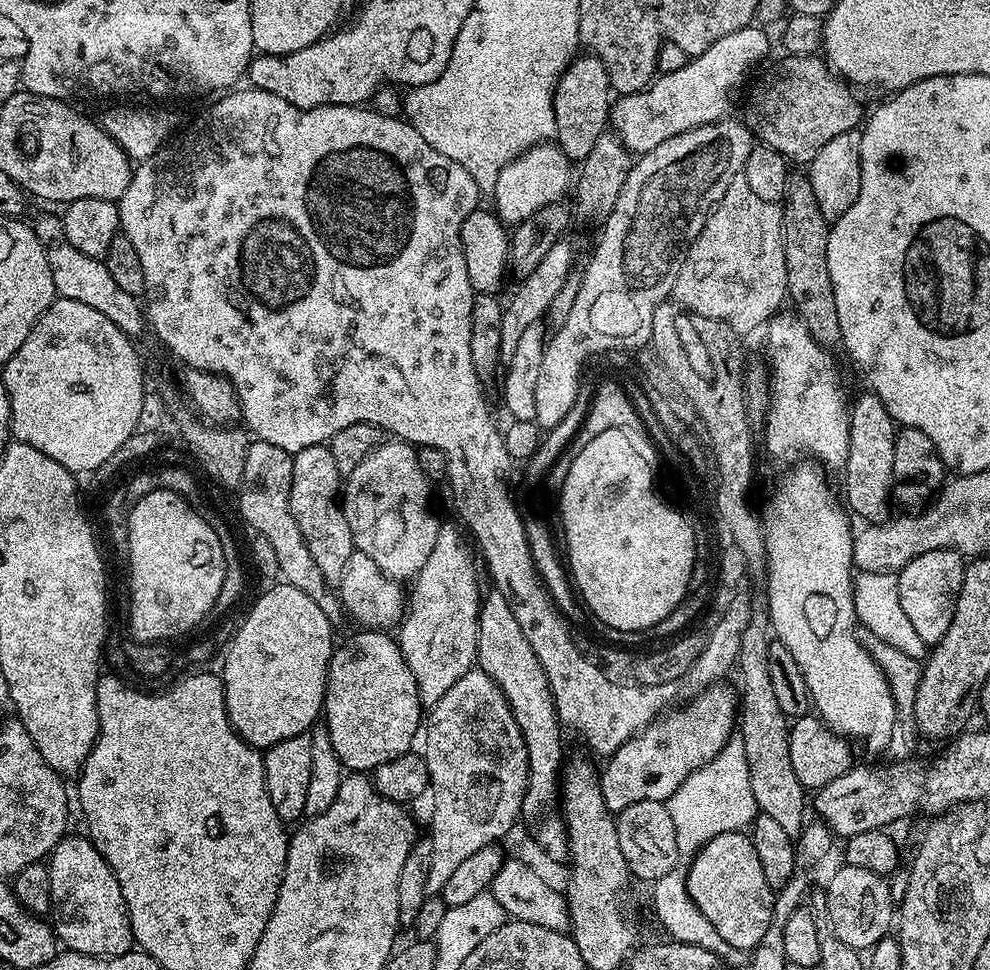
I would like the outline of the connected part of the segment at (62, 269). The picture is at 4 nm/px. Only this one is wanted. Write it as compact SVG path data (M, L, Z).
M59 215L40 216L34 220L34 227L52 271L57 297L82 302L93 310L98 310L98 314L106 314L106 318L110 318L110 322L114 322L114 326L118 326L118 330L122 330L130 338L136 338L146 328L146 312L141 301L117 286L114 278L110 278L110 270L106 270L103 259L87 256L70 246L64 233L63 219Z

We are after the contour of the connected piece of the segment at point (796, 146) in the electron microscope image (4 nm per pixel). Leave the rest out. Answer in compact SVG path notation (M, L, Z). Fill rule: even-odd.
M788 55L771 66L753 86L748 109L742 115L743 123L759 143L778 150L793 165L807 166L837 134L861 127L862 112L860 116L860 100L852 93L855 91L819 55Z

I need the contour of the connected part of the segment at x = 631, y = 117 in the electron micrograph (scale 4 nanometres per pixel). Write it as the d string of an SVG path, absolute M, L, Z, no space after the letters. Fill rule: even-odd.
M748 25L742 30L734 31L718 42L714 42L702 54L689 59L688 64L672 73L661 73L647 88L641 92L633 92L628 96L619 97L611 105L609 119L611 127L624 147L635 155L641 156L654 147L660 146L669 138L686 130L697 129L698 126L712 124L725 119L731 112L750 72L754 66L768 55L768 38L765 29Z

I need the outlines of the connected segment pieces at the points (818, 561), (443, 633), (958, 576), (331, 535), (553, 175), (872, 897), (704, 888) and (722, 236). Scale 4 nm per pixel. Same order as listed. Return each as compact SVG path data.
M796 462L789 468L792 469L777 482L776 489L769 494L764 510L762 509L765 548L768 551L766 597L771 631L775 639L781 640L786 650L794 654L794 662L798 662L804 675L815 715L837 736L843 736L852 742L864 740L864 748L868 752L887 753L894 725L894 698L891 697L890 686L887 685L882 670L860 644L860 637L857 635L858 621L852 601L854 528L848 525L849 513L842 507L838 496L836 501L836 496L824 477L825 469L819 463Z
M441 523L438 538L434 538L434 550L430 550L426 566L422 566L414 578L412 592L410 588L406 600L406 615L398 625L402 658L406 658L410 674L414 674L420 703L424 706L436 704L438 698L442 698L462 674L473 671L476 664L482 591L476 577L473 549L467 539L460 537L461 529L457 528Z
M955 548L930 550L930 554L918 554L908 565L899 569L898 599L902 602L902 611L906 619L914 626L918 638L926 646L934 646L950 630L950 622L954 618L956 599L962 590L962 578L966 560Z
M310 446L292 456L290 510L294 514L294 522L298 522L298 530L302 532L306 546L310 548L310 558L314 558L325 581L332 586L339 585L346 570L346 562L350 562L350 554L354 550L341 496L342 475L334 464L334 457L328 446Z
M545 142L524 152L514 162L510 162L498 174L498 182L494 199L496 208L494 212L505 225L515 226L522 223L526 218L538 214L546 206L563 201L564 191L569 191L574 180L574 168L568 156L555 143Z
M840 866L826 884L829 902L829 920L834 934L857 950L871 949L873 944L889 935L894 924L894 901L889 881L877 872Z
M744 830L718 834L718 838L700 848L692 863L688 868L688 889L714 930L732 948L758 947L770 926L776 898L770 882L766 882L762 862L758 862L758 850L754 850L751 835Z
M744 175L734 178L726 194L716 203L702 226L695 244L684 256L671 299L679 307L703 313L710 319L728 323L739 334L763 329L768 321L785 307L788 300L786 254L784 253L784 213L780 204L771 204L754 194Z

